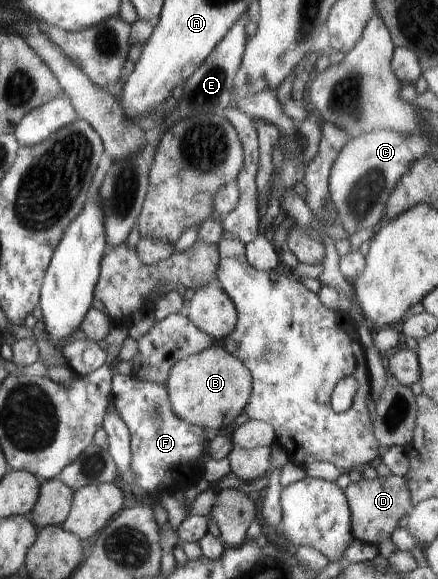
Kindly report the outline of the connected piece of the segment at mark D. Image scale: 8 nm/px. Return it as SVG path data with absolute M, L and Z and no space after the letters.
M391 475L388 478L362 478L358 483L351 483L345 490L350 510L351 533L363 543L378 545L382 540L391 537L396 526L405 523L413 508L409 486L405 477Z

